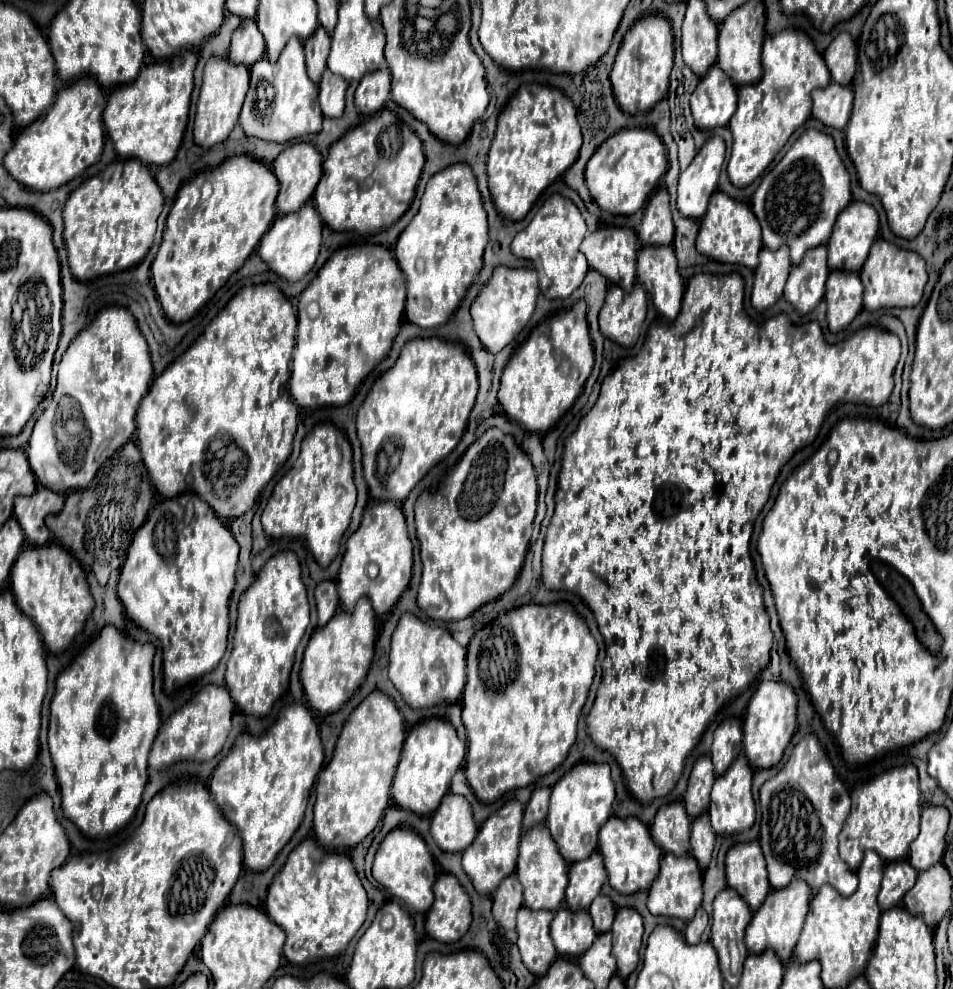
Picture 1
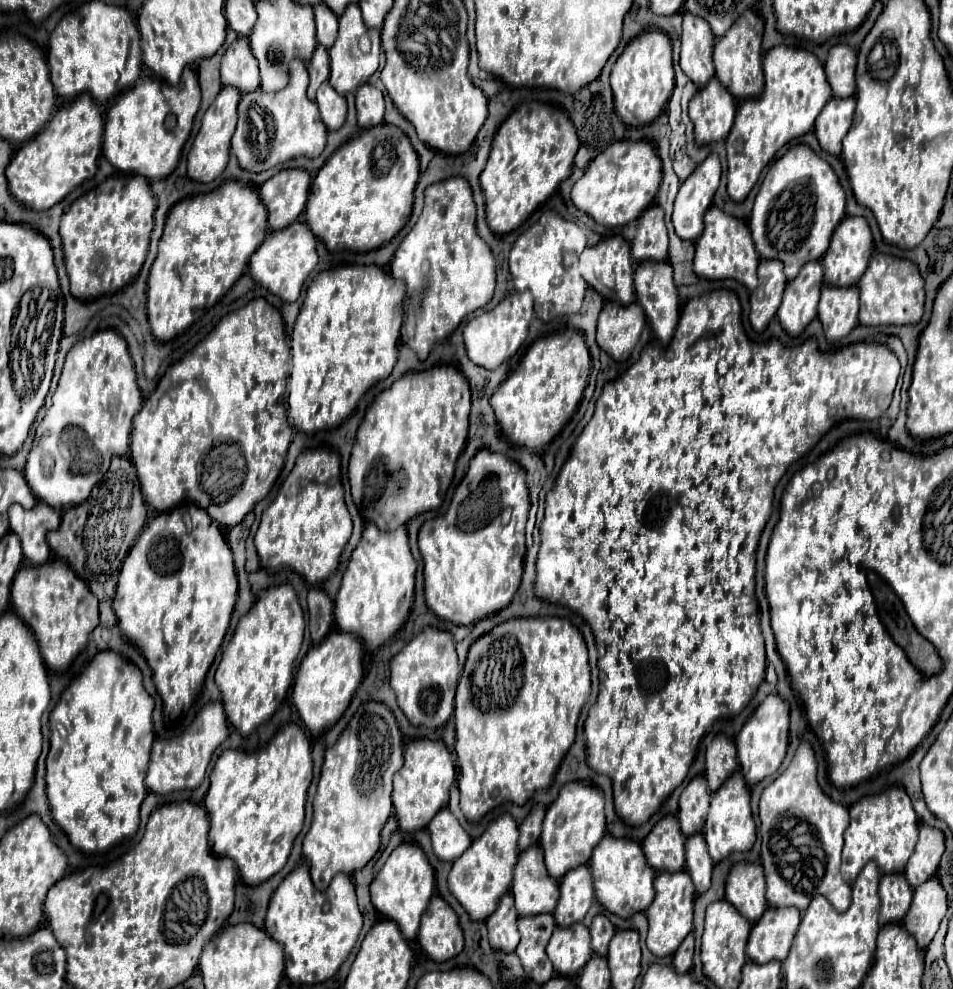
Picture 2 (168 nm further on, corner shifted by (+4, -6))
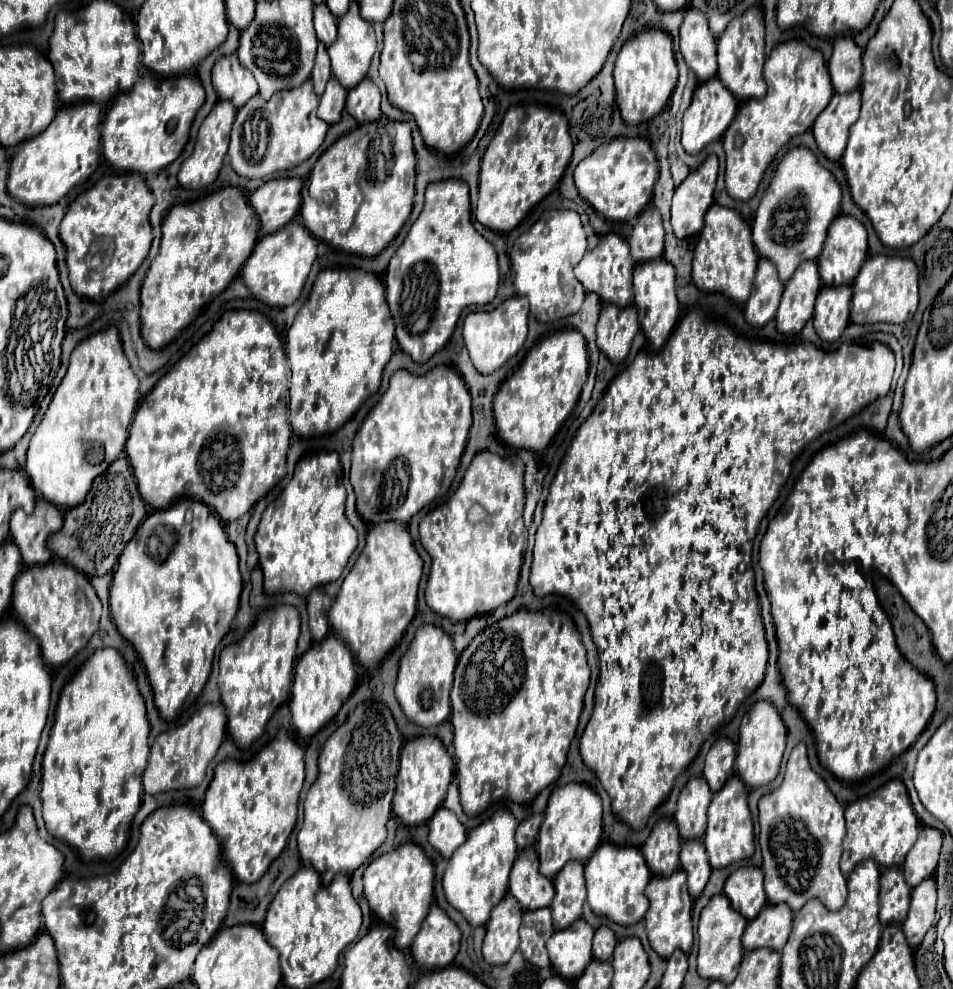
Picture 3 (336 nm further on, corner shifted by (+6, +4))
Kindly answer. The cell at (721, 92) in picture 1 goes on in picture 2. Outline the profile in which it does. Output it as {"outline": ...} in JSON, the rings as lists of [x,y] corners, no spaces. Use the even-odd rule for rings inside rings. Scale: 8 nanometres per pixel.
{"outline":[[[712,77],[712,81],[692,97],[688,115],[694,123],[696,143],[708,145],[728,135],[736,115],[736,99]]]}

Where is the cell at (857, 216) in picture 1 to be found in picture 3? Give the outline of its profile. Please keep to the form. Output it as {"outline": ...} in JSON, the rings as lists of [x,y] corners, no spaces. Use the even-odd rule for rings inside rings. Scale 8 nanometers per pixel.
{"outline":[[[838,215],[830,225],[828,237],[824,241],[824,249],[818,257],[818,273],[822,283],[828,287],[838,287],[842,283],[850,285],[856,279],[866,257],[868,257],[868,237],[864,225],[850,215]]]}

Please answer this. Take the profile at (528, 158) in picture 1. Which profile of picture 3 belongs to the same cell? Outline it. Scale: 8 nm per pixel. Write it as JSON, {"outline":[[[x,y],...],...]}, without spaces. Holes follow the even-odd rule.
{"outline":[[[543,105],[510,107],[482,157],[476,219],[492,231],[512,231],[524,215],[558,185],[570,155],[572,139],[564,113]]]}

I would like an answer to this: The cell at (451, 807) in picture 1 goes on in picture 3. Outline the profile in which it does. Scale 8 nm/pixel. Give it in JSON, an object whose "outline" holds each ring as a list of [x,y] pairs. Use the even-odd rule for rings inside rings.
{"outline":[[[440,807],[430,819],[428,827],[430,827],[428,843],[444,859],[450,859],[450,855],[454,855],[454,851],[466,841],[466,829],[450,809]]]}

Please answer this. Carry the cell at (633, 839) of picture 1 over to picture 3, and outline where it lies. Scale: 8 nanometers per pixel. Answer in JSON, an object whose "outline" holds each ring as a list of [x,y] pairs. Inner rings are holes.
{"outline":[[[602,843],[598,851],[586,861],[584,877],[588,887],[588,905],[596,915],[608,917],[618,925],[632,925],[644,919],[648,911],[648,899],[644,897],[644,887],[650,881],[650,869],[636,847],[616,847],[612,843]]]}

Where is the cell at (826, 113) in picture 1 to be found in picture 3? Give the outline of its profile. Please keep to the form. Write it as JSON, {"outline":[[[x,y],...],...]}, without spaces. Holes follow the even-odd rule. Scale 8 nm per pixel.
{"outline":[[[852,91],[846,95],[836,93],[830,99],[828,107],[818,115],[812,133],[818,149],[826,159],[840,161],[846,149],[848,129],[858,121],[858,115],[860,115],[860,91]]]}

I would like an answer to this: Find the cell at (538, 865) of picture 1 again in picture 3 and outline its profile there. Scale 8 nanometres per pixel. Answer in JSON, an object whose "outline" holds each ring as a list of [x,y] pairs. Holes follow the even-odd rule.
{"outline":[[[534,847],[524,849],[512,867],[510,873],[510,889],[512,895],[518,899],[522,909],[534,911],[548,907],[554,897],[554,883],[552,879],[546,879],[538,871],[538,857]]]}

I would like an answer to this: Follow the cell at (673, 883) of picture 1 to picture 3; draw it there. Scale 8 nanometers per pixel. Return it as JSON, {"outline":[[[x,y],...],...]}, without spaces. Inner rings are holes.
{"outline":[[[678,869],[670,877],[654,875],[646,885],[646,897],[650,901],[650,907],[646,911],[644,923],[650,947],[664,959],[668,959],[676,949],[688,955],[692,951],[694,937],[692,937],[692,899],[686,887],[686,873]]]}

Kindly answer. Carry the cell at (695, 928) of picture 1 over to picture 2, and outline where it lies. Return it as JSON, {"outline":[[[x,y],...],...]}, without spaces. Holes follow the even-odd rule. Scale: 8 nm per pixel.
{"outline":[[[690,933],[690,935],[682,941],[682,945],[678,947],[678,951],[674,953],[674,961],[672,961],[674,969],[676,969],[678,973],[688,971],[688,969],[692,967],[692,957],[694,957],[694,933]]]}

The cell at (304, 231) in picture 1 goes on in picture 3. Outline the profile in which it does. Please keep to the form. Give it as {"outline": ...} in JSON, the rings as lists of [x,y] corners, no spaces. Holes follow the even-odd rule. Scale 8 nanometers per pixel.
{"outline":[[[292,221],[280,231],[262,237],[256,243],[240,275],[244,285],[252,291],[252,295],[258,301],[270,307],[288,307],[300,297],[314,261],[316,261],[316,239],[306,231],[304,225]]]}

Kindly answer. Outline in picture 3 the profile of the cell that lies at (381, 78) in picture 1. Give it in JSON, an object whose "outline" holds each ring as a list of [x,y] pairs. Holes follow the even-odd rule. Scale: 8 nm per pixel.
{"outline":[[[360,81],[354,89],[348,91],[346,99],[346,111],[358,121],[358,123],[370,123],[380,119],[380,91],[370,81]]]}

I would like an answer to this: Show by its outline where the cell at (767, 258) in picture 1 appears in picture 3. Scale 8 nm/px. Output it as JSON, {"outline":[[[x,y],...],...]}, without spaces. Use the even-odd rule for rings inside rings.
{"outline":[[[760,259],[752,295],[744,305],[744,317],[752,327],[764,327],[778,309],[780,297],[782,297],[782,283],[778,279],[778,271],[772,261]]]}

